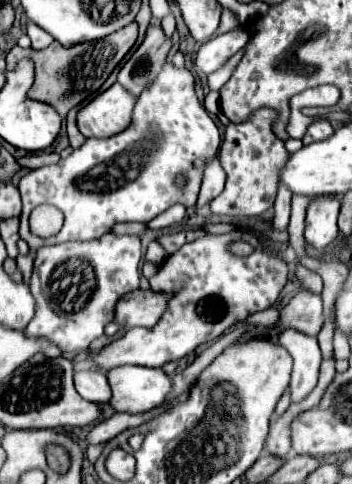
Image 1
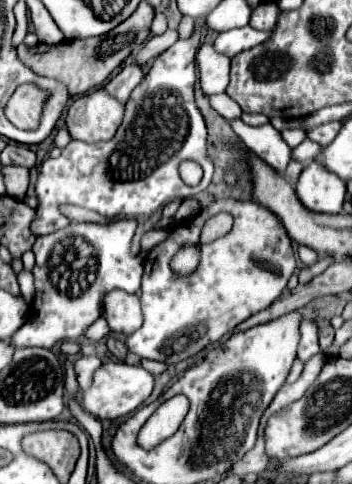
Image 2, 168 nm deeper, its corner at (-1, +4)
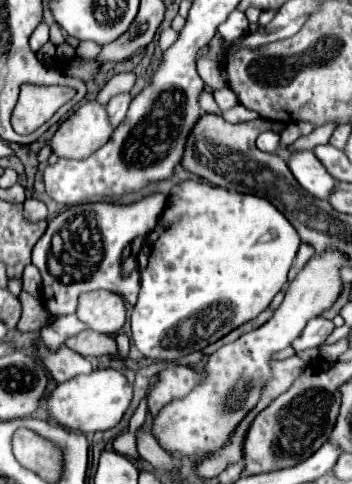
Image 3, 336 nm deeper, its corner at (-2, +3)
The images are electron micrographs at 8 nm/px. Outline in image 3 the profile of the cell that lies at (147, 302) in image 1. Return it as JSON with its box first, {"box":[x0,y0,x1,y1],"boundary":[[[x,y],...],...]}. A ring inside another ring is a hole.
{"box":[78,290,126,334],"boundary":[[[96,290],[94,294],[82,294],[78,306],[78,318],[100,334],[118,334],[126,324],[126,302],[122,296]]]}

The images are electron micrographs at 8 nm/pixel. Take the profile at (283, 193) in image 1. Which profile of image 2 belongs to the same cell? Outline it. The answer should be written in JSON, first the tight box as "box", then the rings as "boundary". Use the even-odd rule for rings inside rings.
{"box":[225,119,291,173],"boundary":[[[225,119],[235,135],[245,143],[249,151],[253,151],[259,159],[263,159],[267,165],[271,165],[277,173],[285,173],[285,167],[291,159],[291,147],[283,141],[281,133],[271,125],[251,127],[245,125],[241,119]]]}

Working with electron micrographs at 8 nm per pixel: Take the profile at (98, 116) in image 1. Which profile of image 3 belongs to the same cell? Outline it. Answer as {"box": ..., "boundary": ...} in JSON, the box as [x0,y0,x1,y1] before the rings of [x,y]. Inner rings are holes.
{"box":[52,100,112,158],"boundary":[[[90,100],[60,124],[52,138],[52,150],[60,158],[86,158],[104,146],[112,132],[106,106]]]}

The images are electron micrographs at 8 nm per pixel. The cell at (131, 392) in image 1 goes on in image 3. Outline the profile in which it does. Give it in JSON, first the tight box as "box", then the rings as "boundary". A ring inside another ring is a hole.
{"box":[48,368,134,434],"boundary":[[[102,368],[86,376],[76,376],[72,378],[72,382],[58,384],[58,388],[50,394],[48,410],[50,410],[50,416],[60,426],[88,434],[88,432],[114,428],[122,420],[124,412],[128,410],[132,396],[134,396],[134,388],[122,372],[114,368]]]}

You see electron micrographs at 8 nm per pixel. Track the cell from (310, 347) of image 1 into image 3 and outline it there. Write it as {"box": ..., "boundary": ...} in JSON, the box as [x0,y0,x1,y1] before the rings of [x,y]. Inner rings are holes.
{"box":[292,318,334,352],"boundary":[[[312,318],[304,332],[300,334],[300,338],[296,338],[296,342],[292,344],[292,348],[296,352],[302,352],[302,350],[308,350],[308,348],[318,348],[326,342],[326,338],[330,336],[330,332],[334,330],[334,324],[332,320],[326,320],[326,318]]]}

